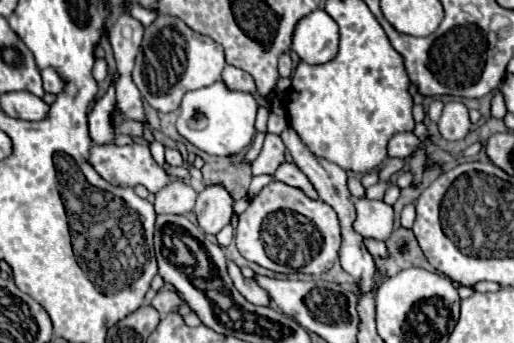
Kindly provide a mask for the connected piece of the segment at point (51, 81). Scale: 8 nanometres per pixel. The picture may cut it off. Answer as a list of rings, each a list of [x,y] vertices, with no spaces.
[[[55,68],[41,70],[41,76],[43,76],[43,88],[45,88],[45,92],[51,92],[51,94],[61,94],[63,92],[65,78]]]

